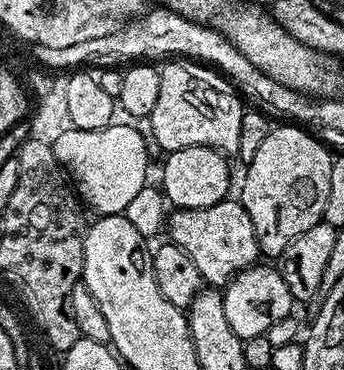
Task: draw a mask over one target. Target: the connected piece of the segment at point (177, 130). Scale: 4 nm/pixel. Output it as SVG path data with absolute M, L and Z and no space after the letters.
M195 60L165 62L168 63L159 67L162 84L151 116L159 149L171 152L178 148L209 146L225 156L235 156L246 109L245 103L240 103L242 98L236 87L223 74Z

